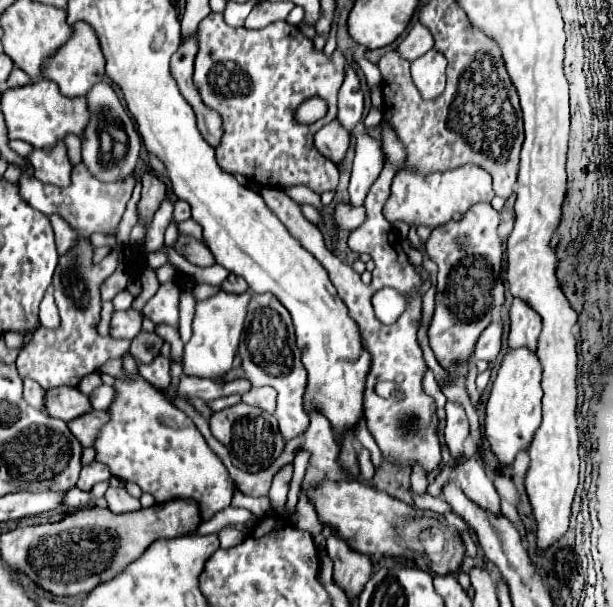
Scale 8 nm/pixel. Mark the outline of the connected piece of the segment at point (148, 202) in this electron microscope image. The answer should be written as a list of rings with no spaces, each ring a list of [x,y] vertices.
[[[145,172],[143,178],[141,178],[141,182],[143,182],[143,192],[141,192],[141,200],[139,200],[139,216],[141,216],[141,220],[145,220],[147,226],[149,226],[155,210],[159,208],[159,204],[161,204],[163,198],[165,198],[167,186],[165,186],[165,182],[163,182],[161,178],[157,178],[153,172]]]

